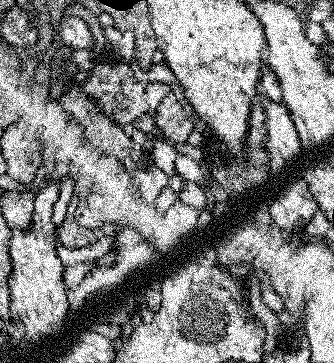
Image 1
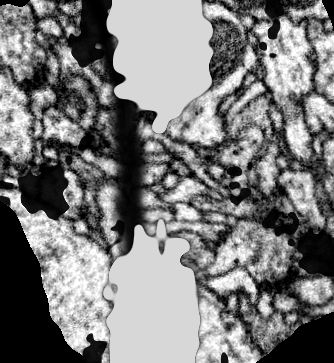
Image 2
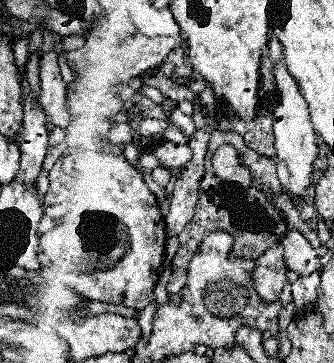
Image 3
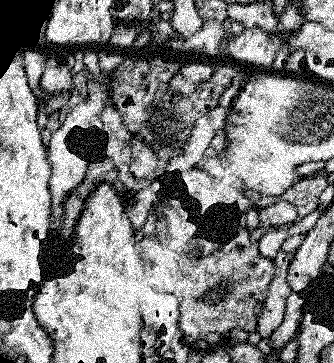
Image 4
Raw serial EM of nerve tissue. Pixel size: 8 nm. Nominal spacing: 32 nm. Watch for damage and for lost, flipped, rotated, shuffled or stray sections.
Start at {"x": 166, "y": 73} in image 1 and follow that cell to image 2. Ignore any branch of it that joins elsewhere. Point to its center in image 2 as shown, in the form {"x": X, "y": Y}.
{"x": 238, "y": 280}

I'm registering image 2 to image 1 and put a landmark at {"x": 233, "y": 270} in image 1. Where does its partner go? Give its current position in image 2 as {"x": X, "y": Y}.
{"x": 107, "y": 113}

